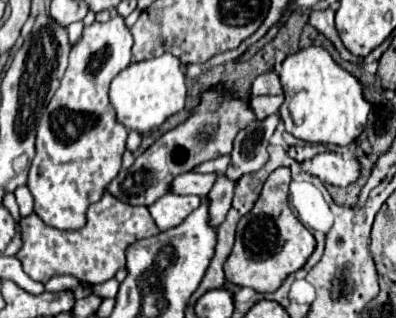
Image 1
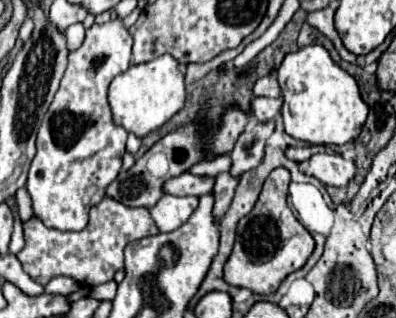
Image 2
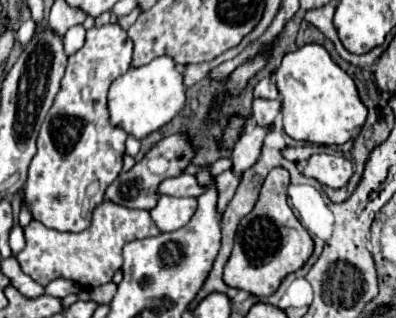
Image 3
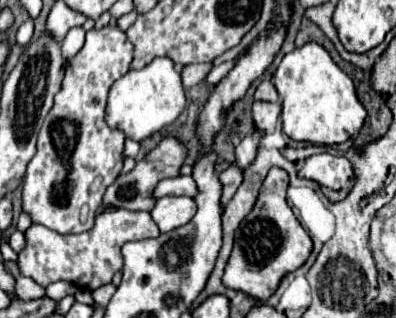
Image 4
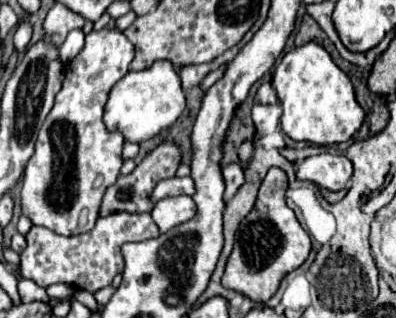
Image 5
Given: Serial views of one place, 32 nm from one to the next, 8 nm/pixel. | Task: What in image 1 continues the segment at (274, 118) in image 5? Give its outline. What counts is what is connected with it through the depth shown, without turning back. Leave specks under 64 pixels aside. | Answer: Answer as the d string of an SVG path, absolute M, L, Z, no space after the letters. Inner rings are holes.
M282 94L280 96L252 96L250 98L250 106L252 106L258 120L264 120L266 116L278 112L282 102L284 102Z

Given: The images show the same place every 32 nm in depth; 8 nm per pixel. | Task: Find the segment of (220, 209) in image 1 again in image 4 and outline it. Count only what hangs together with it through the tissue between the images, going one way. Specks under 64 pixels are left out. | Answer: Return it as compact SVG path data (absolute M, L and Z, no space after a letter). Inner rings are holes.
M230 166L228 170L224 170L220 176L220 184L222 184L222 198L220 198L220 204L222 208L232 200L234 192L238 190L238 186L242 184L242 172L236 168L236 166Z

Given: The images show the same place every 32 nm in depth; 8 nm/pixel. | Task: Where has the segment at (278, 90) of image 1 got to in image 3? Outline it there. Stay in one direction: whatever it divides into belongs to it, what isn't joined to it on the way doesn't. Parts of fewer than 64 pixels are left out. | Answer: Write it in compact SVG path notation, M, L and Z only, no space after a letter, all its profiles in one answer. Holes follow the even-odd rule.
M262 78L254 88L254 98L278 98L280 92L276 88L276 82L272 78Z

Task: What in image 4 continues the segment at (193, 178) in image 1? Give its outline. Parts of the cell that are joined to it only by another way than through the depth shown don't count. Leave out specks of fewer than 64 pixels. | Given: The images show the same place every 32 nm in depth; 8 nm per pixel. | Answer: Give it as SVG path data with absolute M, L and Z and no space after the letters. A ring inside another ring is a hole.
M174 176L174 178L166 178L162 180L156 190L154 190L156 198L162 196L196 196L196 182L192 180L192 176Z

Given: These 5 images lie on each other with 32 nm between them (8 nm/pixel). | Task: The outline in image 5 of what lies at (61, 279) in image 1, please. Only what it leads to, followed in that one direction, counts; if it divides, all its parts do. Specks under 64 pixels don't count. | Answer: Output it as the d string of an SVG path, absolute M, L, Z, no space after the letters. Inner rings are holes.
M58 282L58 284L52 284L52 286L48 286L48 288L46 288L46 292L48 292L48 296L50 296L50 298L64 300L64 298L70 298L70 296L74 294L74 286Z

